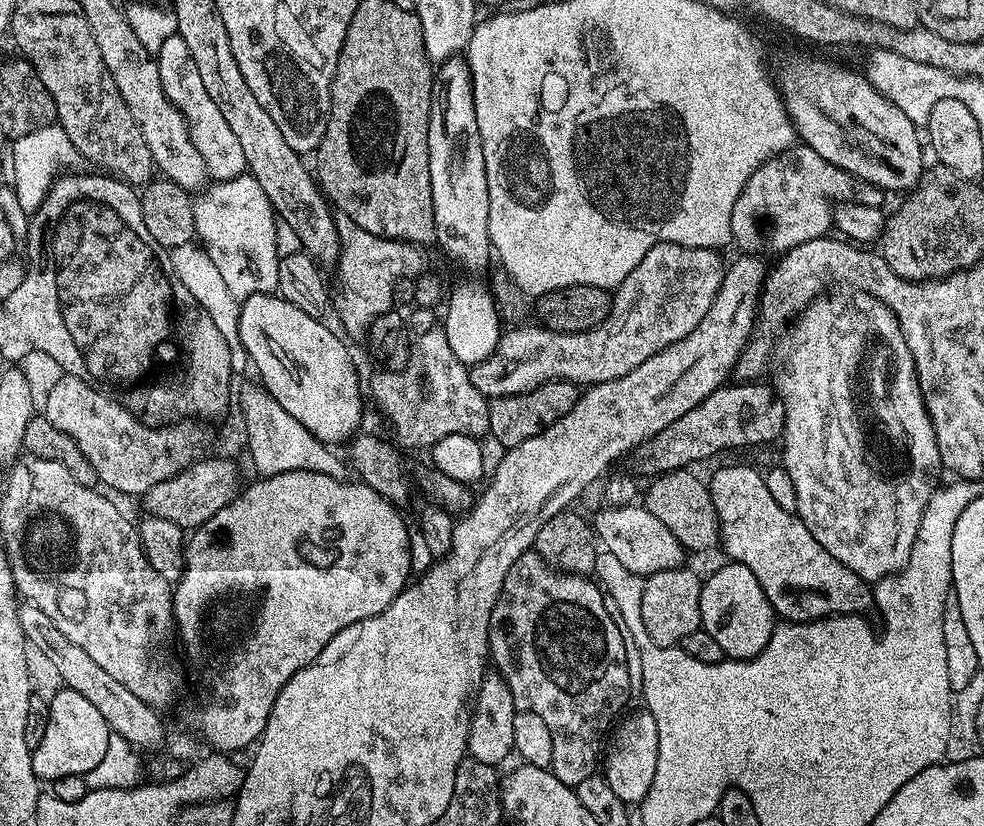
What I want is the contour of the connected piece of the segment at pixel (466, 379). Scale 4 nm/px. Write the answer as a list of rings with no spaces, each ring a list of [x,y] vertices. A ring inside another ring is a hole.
[[[443,327],[430,329],[421,334],[417,344],[415,341],[414,364],[420,367],[424,380],[415,366],[403,370],[380,370],[372,380],[372,396],[381,414],[392,420],[392,432],[396,435],[397,445],[428,450],[447,435],[475,438],[489,435],[489,397],[474,390],[474,382],[470,382],[469,365],[454,358],[454,350],[450,350],[450,342],[446,342]]]

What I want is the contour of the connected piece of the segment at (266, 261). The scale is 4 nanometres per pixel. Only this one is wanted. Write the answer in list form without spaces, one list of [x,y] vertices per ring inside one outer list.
[[[249,174],[235,176],[229,180],[215,181],[211,186],[205,187],[194,200],[194,222],[196,234],[202,249],[210,254],[210,262],[222,274],[224,289],[243,302],[248,296],[275,293],[280,286],[280,256],[276,252],[276,224],[278,216],[273,211],[270,198],[266,196],[262,187],[255,178]]]

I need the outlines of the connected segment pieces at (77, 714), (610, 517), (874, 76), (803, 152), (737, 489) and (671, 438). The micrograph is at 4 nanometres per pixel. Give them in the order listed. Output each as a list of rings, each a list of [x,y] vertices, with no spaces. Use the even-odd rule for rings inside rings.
[[[61,687],[61,692],[56,692],[50,696],[48,700],[48,721],[46,722],[46,734],[42,734],[42,742],[37,748],[31,749],[32,769],[37,780],[41,782],[51,782],[58,778],[66,778],[67,776],[83,776],[90,770],[94,770],[94,766],[98,766],[98,762],[102,762],[102,758],[106,754],[106,746],[110,731],[108,724],[102,715],[98,714],[98,709],[93,703],[88,702],[82,694],[76,693],[68,687]]]
[[[642,504],[603,507],[602,511],[592,518],[592,525],[603,549],[614,554],[618,562],[631,573],[647,578],[662,570],[677,568],[683,563],[684,549],[681,544]]]
[[[873,47],[869,52],[872,53],[868,56],[868,65],[863,65],[862,68],[864,75],[873,88],[877,88],[887,100],[894,102],[894,106],[898,106],[898,110],[902,110],[906,118],[910,118],[912,124],[927,125],[930,110],[934,110],[934,102],[942,98],[953,96],[959,100],[964,99],[963,88],[960,84],[956,84],[956,74],[947,68],[926,66],[926,62],[914,62],[914,58],[902,58],[902,54],[891,52],[888,48]]]
[[[793,146],[784,152],[779,152],[776,156],[771,156],[769,160],[758,170],[754,170],[754,174],[746,182],[746,186],[742,190],[742,194],[738,198],[738,202],[734,202],[734,214],[732,215],[732,239],[735,247],[740,247],[739,251],[744,254],[755,254],[761,258],[767,257],[767,252],[776,252],[775,254],[783,254],[789,252],[794,246],[798,246],[802,242],[810,242],[819,236],[827,236],[833,231],[832,229],[832,199],[835,196],[844,196],[851,190],[853,181],[847,172],[836,168],[830,162],[826,162],[826,158],[822,158],[818,154],[814,154],[814,150],[810,150],[806,146]]]
[[[728,464],[725,468],[720,468],[713,474],[712,480],[707,481],[708,489],[712,495],[714,502],[714,510],[720,519],[720,544],[729,561],[745,564],[747,568],[754,574],[754,578],[758,578],[758,586],[762,586],[762,590],[766,594],[766,598],[770,602],[773,612],[777,617],[784,622],[803,622],[805,620],[823,620],[825,616],[838,616],[841,614],[860,614],[865,610],[863,608],[871,609],[874,604],[874,596],[870,591],[869,585],[862,579],[858,578],[858,574],[854,574],[852,570],[846,566],[842,566],[842,562],[838,562],[832,555],[827,552],[824,547],[814,538],[814,534],[810,534],[810,530],[806,530],[804,523],[800,521],[799,516],[787,512],[778,503],[774,502],[773,495],[771,495],[766,488],[766,482],[760,472],[756,473],[754,469],[748,464]]]
[[[725,386],[714,390],[694,410],[686,410],[678,422],[670,422],[666,430],[658,430],[649,440],[643,440],[631,453],[630,460],[640,472],[654,478],[680,468],[691,469],[699,460],[708,460],[719,452],[738,450],[738,404],[732,404],[732,392]]]

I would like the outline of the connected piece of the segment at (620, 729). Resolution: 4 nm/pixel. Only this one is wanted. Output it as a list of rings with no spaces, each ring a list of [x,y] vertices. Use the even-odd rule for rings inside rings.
[[[645,708],[623,715],[609,731],[602,754],[602,775],[610,790],[629,806],[639,805],[649,792],[658,756],[658,728]]]

